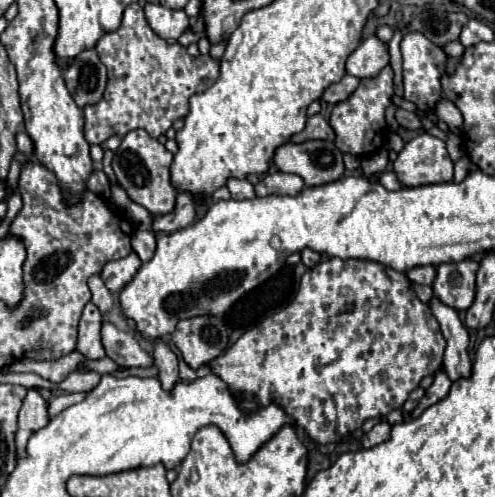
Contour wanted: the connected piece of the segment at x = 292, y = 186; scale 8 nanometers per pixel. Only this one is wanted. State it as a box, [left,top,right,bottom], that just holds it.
[254,172,304,196]

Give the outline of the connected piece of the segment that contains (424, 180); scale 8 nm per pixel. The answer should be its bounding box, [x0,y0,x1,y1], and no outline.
[394,132,452,188]

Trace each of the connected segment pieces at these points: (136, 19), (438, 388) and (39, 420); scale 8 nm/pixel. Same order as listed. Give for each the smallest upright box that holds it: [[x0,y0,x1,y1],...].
[[84,4,220,144],[412,368,452,418],[16,388,48,458]]

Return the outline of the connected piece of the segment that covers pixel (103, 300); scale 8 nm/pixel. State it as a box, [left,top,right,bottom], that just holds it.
[88,274,114,314]

